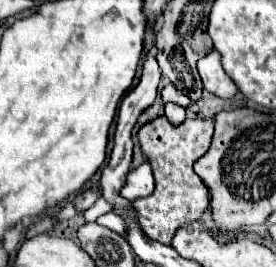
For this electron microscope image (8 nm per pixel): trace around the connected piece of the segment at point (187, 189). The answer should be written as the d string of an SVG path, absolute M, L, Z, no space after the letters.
M159 115L139 129L137 139L141 151L147 163L151 163L155 175L155 191L145 199L133 201L133 207L139 213L139 225L147 237L171 245L171 239L179 227L199 221L201 215L207 211L211 197L203 181L195 175L193 163L207 153L211 145L213 125L215 125L213 117L185 119L181 125L173 125L165 115Z

